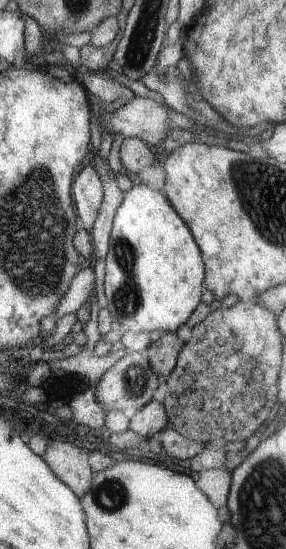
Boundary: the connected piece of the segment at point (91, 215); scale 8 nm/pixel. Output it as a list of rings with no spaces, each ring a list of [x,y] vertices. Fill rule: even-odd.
[[[90,164],[74,180],[73,197],[78,219],[83,222],[83,229],[90,232],[104,200],[103,182],[97,170]]]

